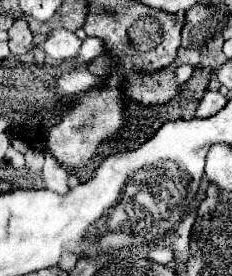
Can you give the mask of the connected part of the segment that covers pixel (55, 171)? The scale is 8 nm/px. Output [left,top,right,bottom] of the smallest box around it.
[43,151,69,195]

